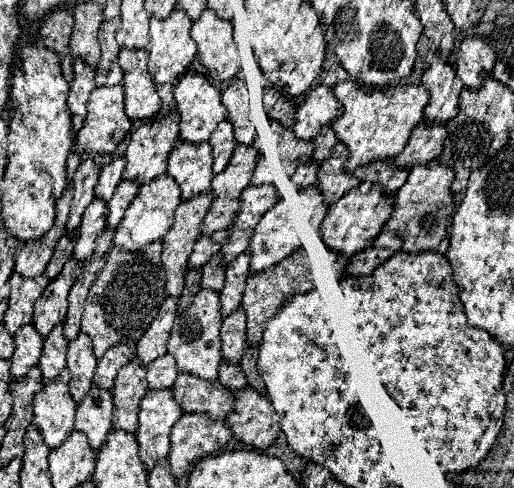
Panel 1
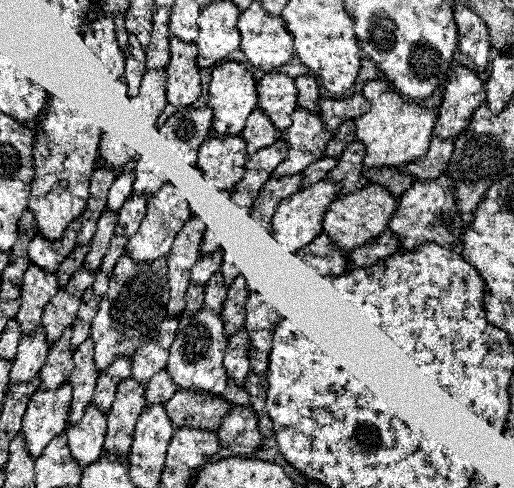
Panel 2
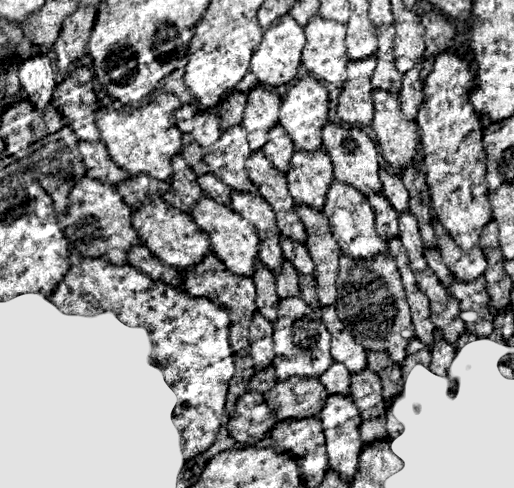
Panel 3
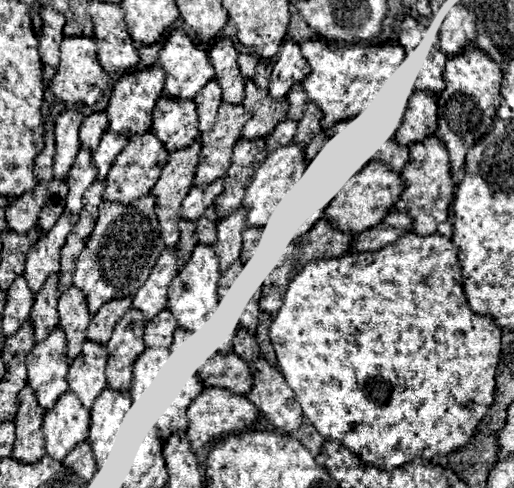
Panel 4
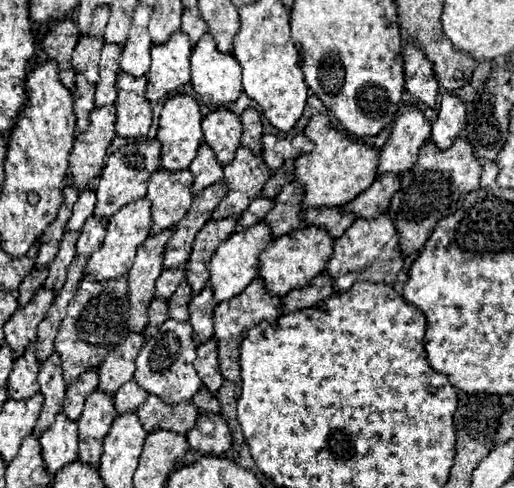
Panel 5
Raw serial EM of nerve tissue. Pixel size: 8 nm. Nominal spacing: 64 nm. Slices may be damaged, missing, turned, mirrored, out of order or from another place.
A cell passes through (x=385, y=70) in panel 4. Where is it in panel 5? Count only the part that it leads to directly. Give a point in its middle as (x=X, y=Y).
(x=339, y=168)

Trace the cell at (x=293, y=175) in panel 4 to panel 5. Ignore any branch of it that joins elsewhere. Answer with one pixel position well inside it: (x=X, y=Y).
(x=236, y=263)

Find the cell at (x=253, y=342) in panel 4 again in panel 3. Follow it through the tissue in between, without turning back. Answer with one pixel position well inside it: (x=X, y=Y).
(x=264, y=381)

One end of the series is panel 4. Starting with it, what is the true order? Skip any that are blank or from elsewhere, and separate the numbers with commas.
4, 1, 3, 2, 5

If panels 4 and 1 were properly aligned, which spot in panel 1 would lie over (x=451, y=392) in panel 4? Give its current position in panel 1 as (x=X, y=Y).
(x=461, y=407)

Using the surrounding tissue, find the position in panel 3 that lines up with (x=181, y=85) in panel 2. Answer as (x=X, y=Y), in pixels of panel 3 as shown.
(x=357, y=108)

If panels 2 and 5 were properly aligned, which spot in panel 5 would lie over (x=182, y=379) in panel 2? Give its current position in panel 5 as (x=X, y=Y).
(x=154, y=382)

